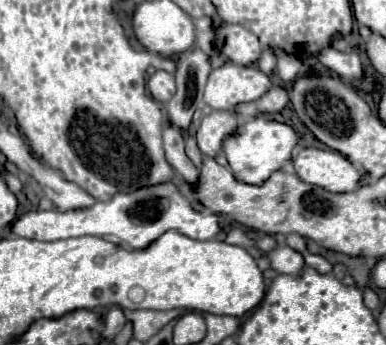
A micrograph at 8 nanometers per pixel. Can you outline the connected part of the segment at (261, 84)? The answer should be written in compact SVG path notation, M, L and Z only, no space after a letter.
M225 62L221 68L215 68L209 74L205 86L205 102L213 110L233 110L237 104L261 98L271 86L273 84L269 76L261 70Z

